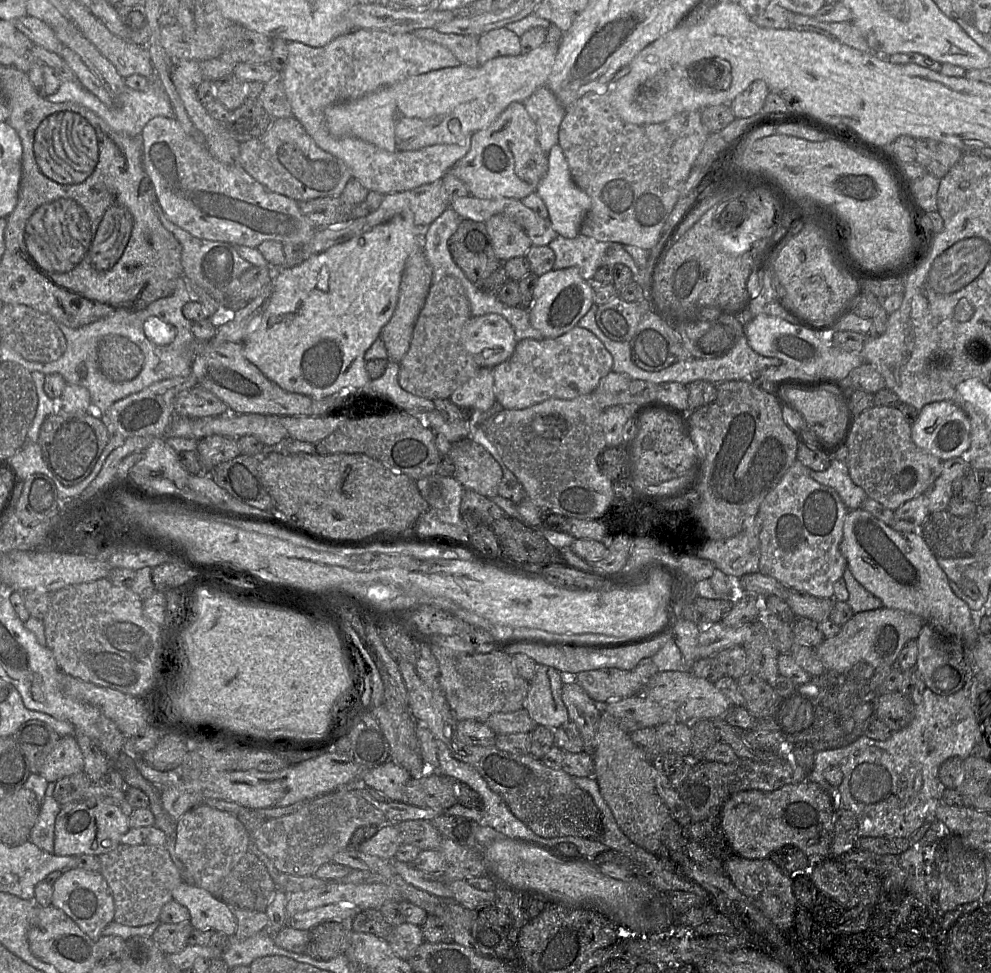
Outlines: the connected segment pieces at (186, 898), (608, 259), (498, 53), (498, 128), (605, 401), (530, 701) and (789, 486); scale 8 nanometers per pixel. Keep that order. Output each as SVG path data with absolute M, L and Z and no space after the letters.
M183 881L172 891L173 899L190 913L192 927L197 930L216 930L234 936L237 921L231 908L206 890Z
M579 234L575 238L558 236L548 245L555 253L552 270L577 267L581 276L592 282L597 269L604 265L624 264L633 273L633 279L640 275L640 268L631 255L617 242L601 242Z
M501 27L488 31L479 37L478 60L480 64L501 57L521 54L521 37Z
M511 103L487 128L470 138L468 153L448 171L462 180L470 195L479 199L522 200L536 192L548 170L548 155L542 150L535 122L523 103Z
M610 371L601 378L598 386L592 392L599 407L603 410L615 405L631 404L629 385L632 379L623 373Z
M537 664L523 705L537 725L556 730L570 720L562 700L562 688L566 679L555 668Z
M796 460L760 504L759 572L799 592L833 598L834 583L848 567L839 547L849 509L835 489L811 478L809 469Z

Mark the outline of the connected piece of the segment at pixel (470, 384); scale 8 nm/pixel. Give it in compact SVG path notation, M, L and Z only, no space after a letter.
M479 368L473 377L450 395L449 399L458 407L489 410L496 401L492 369Z

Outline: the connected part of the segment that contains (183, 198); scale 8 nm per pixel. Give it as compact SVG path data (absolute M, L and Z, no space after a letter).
M175 117L152 118L144 126L140 141L143 167L154 186L162 211L172 223L193 236L256 248L266 240L304 246L310 242L317 231L302 214L298 201L270 191L252 178L241 166L226 165L217 161L209 153L206 144L200 144L189 136Z

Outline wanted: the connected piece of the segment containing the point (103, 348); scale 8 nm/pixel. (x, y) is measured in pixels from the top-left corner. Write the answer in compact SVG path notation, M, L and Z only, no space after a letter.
M122 335L104 336L98 344L98 362L101 372L115 382L135 378L144 365L140 347Z

